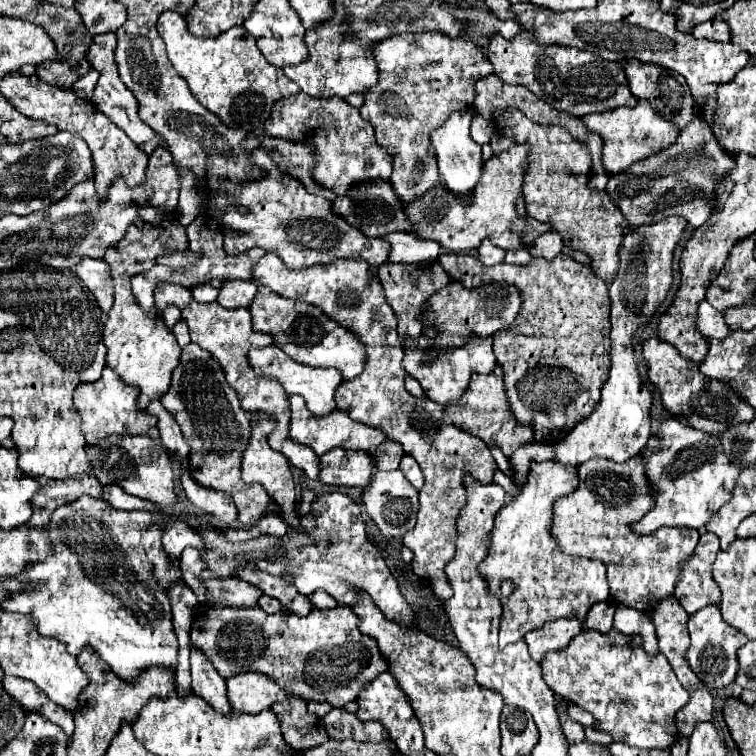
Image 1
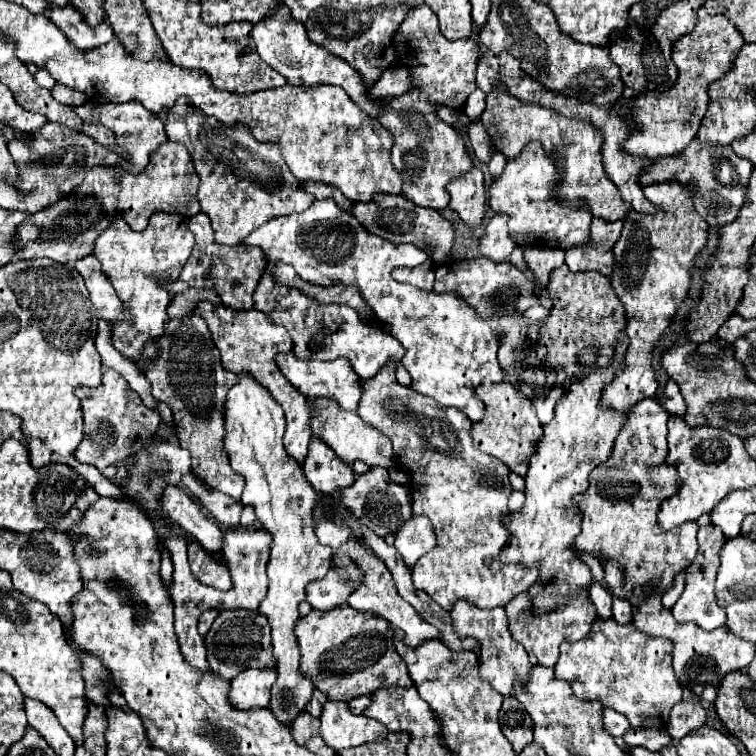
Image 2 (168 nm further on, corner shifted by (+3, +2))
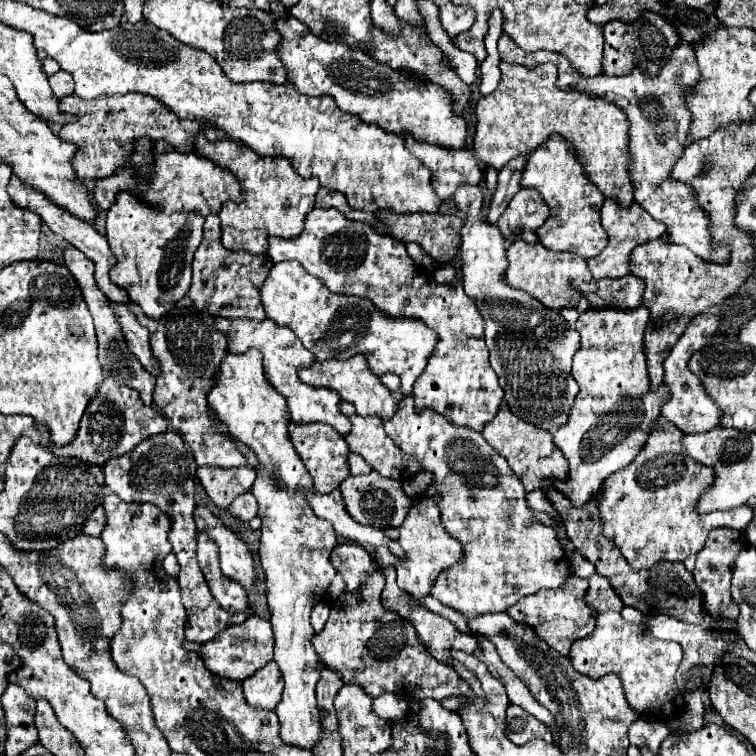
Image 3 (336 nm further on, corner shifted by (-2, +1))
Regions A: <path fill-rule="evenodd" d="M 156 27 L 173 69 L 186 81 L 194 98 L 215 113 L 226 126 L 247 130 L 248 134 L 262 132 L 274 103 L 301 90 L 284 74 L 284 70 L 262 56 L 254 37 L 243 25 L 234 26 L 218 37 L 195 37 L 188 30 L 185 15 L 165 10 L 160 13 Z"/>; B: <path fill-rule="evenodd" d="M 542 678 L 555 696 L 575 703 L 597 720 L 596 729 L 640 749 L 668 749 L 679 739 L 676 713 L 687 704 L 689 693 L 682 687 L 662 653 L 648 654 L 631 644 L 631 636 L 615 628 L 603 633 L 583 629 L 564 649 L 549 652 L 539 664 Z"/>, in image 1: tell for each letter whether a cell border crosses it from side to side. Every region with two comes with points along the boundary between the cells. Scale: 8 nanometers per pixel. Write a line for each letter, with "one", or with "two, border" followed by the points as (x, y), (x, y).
A: one
B: one

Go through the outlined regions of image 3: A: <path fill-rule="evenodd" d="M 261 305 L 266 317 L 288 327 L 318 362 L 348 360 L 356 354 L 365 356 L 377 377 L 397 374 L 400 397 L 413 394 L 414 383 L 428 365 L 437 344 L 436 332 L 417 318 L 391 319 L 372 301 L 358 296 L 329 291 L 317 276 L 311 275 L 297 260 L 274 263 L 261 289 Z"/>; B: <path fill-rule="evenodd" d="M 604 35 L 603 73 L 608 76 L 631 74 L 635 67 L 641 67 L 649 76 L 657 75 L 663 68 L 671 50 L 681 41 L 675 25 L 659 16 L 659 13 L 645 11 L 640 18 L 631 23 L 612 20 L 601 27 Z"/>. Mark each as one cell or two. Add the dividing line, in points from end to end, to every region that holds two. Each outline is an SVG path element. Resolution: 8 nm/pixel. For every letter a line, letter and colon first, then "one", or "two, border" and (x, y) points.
A: one
B: one

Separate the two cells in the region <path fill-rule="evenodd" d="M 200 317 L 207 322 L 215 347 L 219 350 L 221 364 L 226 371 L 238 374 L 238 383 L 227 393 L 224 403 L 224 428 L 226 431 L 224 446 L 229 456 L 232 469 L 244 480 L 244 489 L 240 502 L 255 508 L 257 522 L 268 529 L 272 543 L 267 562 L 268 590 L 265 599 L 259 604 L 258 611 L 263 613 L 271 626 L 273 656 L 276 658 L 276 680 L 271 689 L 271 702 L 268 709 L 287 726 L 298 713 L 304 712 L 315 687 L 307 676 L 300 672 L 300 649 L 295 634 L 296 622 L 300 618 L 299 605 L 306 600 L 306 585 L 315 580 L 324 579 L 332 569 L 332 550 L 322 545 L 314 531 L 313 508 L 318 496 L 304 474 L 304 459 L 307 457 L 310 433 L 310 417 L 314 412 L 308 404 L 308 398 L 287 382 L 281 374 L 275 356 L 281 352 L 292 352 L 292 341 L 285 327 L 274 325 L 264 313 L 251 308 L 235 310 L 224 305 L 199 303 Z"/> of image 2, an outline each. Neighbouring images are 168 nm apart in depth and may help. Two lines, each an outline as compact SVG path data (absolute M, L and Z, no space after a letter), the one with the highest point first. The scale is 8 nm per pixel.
M199 303L200 317L207 322L209 332L215 347L219 350L221 364L226 371L235 374L248 374L259 385L269 391L276 403L284 411L286 429L283 437L283 444L287 454L297 460L300 467L304 466L304 459L307 457L308 445L312 433L310 433L310 417L314 412L308 404L308 398L287 382L281 374L275 356L281 352L292 352L292 341L285 327L274 325L264 313L251 308L250 310L235 310L224 305L209 305Z
M238 374L238 383L233 385L227 393L224 403L224 428L226 431L224 446L229 456L232 469L244 480L244 489L240 502L255 508L257 522L268 529L272 535L272 543L267 562L268 590L265 599L259 604L258 611L263 613L271 626L273 656L276 658L276 680L271 689L271 702L268 709L287 726L298 713L304 712L309 698L315 687L307 676L300 672L300 649L295 634L296 622L300 618L299 605L306 600L306 585L315 580L324 579L332 569L332 550L322 545L314 531L313 508L318 502L318 496L311 483L305 477L304 468L299 466L296 459L290 457L285 450L283 437L286 420L283 409L269 391L259 385L248 374Z

